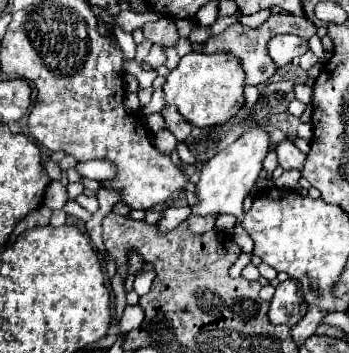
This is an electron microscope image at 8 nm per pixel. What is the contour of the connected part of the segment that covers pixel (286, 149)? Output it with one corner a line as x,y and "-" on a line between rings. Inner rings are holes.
289,138
281,140
281,142
275,146
275,152
277,152
277,156
279,156
279,164
281,164
285,170
289,170
289,168
301,170
301,168
303,168
305,154
303,154

